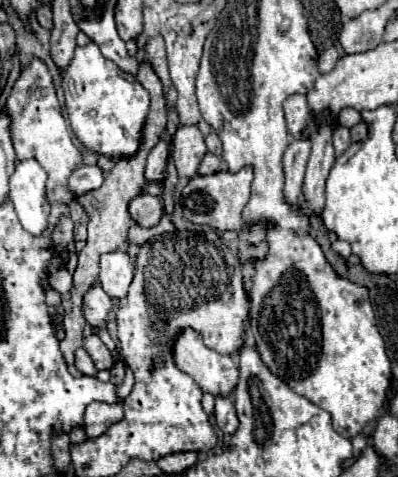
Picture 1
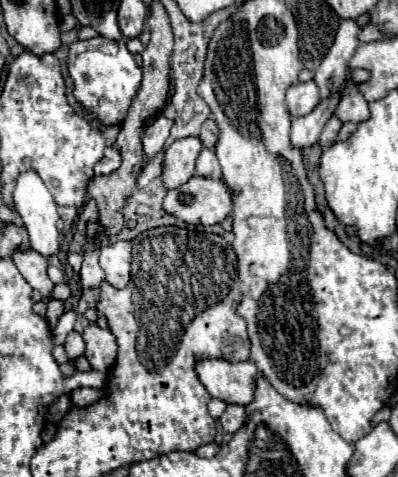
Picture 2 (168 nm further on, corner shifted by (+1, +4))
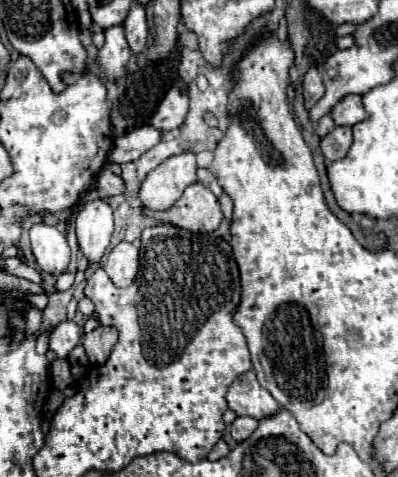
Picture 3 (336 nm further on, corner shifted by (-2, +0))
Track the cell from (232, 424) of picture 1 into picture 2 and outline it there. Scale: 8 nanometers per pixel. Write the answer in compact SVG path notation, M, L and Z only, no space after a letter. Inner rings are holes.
M228 404L224 414L220 416L220 424L222 424L224 432L232 432L234 434L244 424L244 406Z

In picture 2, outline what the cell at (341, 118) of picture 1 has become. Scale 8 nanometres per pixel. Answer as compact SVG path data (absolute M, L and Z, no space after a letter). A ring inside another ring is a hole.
M350 90L348 94L344 94L340 98L340 104L334 112L342 122L354 122L360 124L364 120L368 120L370 110L368 110L368 102L364 100L364 96L360 96L360 92Z

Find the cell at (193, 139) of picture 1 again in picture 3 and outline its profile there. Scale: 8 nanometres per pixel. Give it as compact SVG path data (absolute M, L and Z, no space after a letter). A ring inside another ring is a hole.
M183 152L167 158L141 182L141 202L151 210L171 208L171 204L175 204L175 200L179 200L179 196L183 194L183 188L197 182L195 172L195 154Z

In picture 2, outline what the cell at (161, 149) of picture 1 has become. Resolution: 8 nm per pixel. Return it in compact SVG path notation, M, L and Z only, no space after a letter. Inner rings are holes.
M160 114L152 124L148 124L142 138L146 160L152 160L164 148L164 142L170 134L170 126L172 126L172 120L168 120L164 114Z

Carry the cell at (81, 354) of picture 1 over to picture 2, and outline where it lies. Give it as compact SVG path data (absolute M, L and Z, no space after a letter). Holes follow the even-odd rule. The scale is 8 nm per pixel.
M70 332L66 342L64 342L64 348L66 348L66 354L70 360L76 360L80 356L84 356L84 350L86 350L86 344L82 340L82 336L78 332Z

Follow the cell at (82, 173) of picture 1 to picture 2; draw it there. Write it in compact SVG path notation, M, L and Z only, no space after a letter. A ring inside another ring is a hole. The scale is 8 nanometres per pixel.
M116 146L106 148L102 160L94 166L94 176L102 176L102 174L110 174L120 166L120 154L116 150Z

